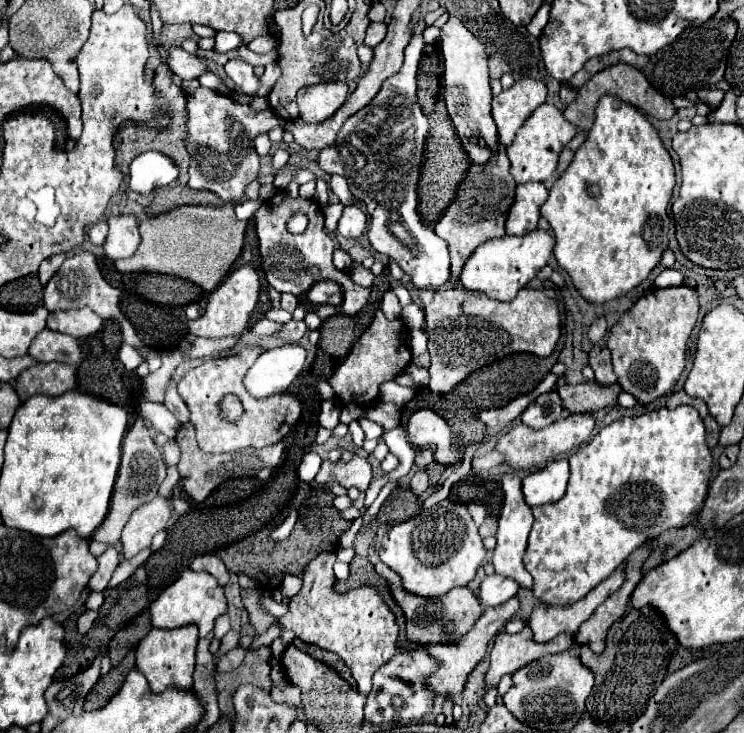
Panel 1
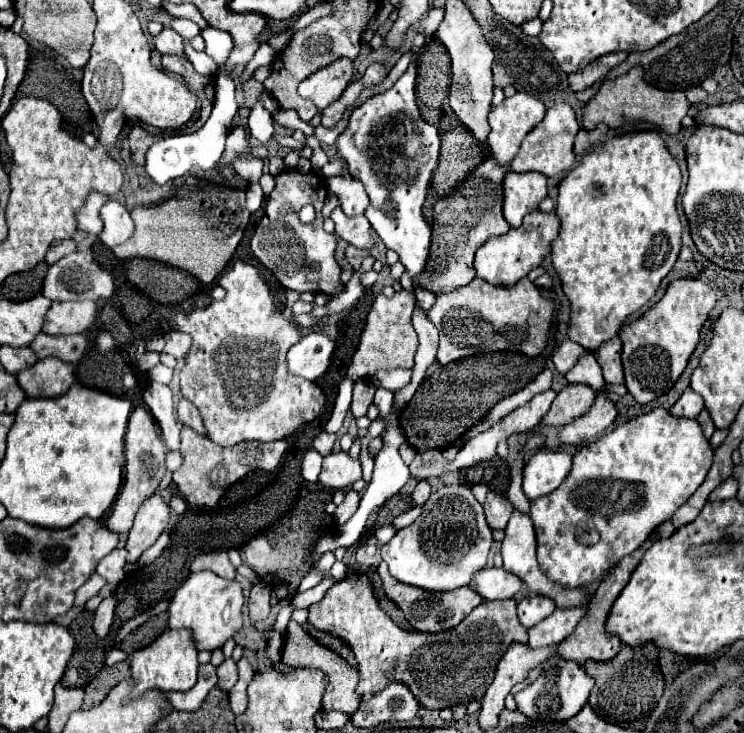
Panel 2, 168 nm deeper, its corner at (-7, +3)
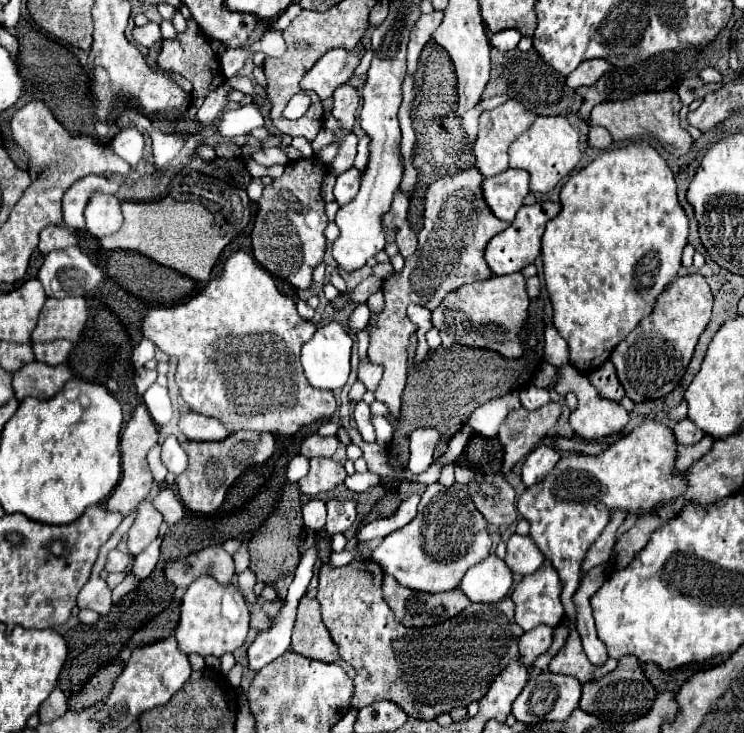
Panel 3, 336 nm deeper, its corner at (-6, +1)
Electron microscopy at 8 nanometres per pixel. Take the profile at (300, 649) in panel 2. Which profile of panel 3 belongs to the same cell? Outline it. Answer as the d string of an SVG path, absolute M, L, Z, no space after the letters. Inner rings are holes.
M303 595L299 601L299 613L297 613L297 621L293 627L291 649L299 655L309 657L309 659L319 659L325 663L337 663L349 673L349 677L355 675L353 665L349 665L341 659L335 643L331 641L323 621L321 621L319 601L311 599L307 595Z

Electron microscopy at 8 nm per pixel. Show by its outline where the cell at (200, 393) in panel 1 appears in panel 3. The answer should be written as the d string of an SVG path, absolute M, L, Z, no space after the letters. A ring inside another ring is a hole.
M237 251L233 253L225 265L223 265L223 271L219 277L211 279L203 291L197 293L195 297L191 297L189 301L185 303L175 304L169 307L155 306L149 310L149 313L145 315L143 319L143 335L153 341L157 345L157 349L161 349L163 353L167 355L175 355L179 361L177 361L177 373L175 373L175 381L177 381L177 387L179 387L179 393L183 397L183 401L187 403L187 407L195 413L201 413L201 415L207 415L207 417L215 417L219 419L231 433L235 431L241 431L241 429L251 429L251 431L269 431L269 433L277 433L277 435L293 435L297 433L303 425L309 425L313 423L313 419L331 419L333 413L335 413L335 397L331 391L325 391L325 389L317 389L313 387L307 377L303 375L303 369L301 369L301 361L299 361L299 351L303 347L303 343L307 343L313 333L317 331L319 327L311 321L305 321L299 313L297 313L297 307L295 307L295 301L287 295L283 295L275 281L273 281L273 275L269 271L265 271L249 253L245 251Z

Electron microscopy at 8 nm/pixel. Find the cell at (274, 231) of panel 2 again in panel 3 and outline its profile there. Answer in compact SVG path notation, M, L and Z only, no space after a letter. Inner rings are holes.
M299 159L285 165L285 173L275 179L257 203L257 221L251 233L255 259L275 277L281 277L297 289L311 287L313 269L323 261L327 239L323 235L329 219L325 215L325 201L319 195L319 187L327 167L315 159Z

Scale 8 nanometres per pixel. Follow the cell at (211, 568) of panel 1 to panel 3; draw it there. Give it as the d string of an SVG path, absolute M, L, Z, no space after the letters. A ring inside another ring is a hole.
M221 545L205 547L197 553L169 561L165 565L167 581L171 581L175 587L189 587L199 575L211 575L219 583L229 583L233 573L233 559Z

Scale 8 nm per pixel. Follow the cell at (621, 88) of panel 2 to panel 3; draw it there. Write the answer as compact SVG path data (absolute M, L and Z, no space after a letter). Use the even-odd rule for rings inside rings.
M675 91L639 93L625 101L597 105L595 111L591 111L591 125L605 127L611 133L615 143L641 137L641 135L649 135L655 141L659 141L665 147L665 151L669 151L675 157L681 157L691 149L693 137L679 125L679 111L681 111L681 101Z

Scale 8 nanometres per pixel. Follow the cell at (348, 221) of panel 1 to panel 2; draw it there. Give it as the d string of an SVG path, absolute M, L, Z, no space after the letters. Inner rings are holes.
M330 177L326 179L326 187L340 199L346 217L364 215L364 209L368 207L368 195L360 181L352 177Z

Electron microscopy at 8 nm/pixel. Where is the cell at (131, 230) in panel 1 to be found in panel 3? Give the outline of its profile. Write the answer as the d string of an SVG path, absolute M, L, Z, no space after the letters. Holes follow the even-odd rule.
M95 191L95 195L91 195L85 207L85 221L87 221L87 231L93 237L103 237L119 231L119 227L123 225L119 199Z

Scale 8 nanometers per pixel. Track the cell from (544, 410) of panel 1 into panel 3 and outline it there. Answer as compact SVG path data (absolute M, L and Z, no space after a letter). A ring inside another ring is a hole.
M529 385L529 387L525 387L521 393L519 393L519 397L521 397L521 405L525 407L525 409L539 409L539 407L543 407L543 405L547 405L549 401L551 401L551 397L549 397L549 391L547 389L539 389L539 387L535 387L535 385Z

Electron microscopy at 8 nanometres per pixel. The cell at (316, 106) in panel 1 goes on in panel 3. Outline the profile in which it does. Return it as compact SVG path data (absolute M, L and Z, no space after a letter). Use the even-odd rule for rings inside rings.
M331 49L331 51L327 51L327 55L323 55L317 63L315 63L315 67L301 79L301 89L303 91L315 91L321 99L327 99L327 97L331 97L333 95L333 91L341 85L341 83L347 83L349 79L351 79L351 75L353 75L353 71L355 71L355 67L359 65L359 57L357 55L353 55L353 53L349 53L349 51L343 51L343 49Z

